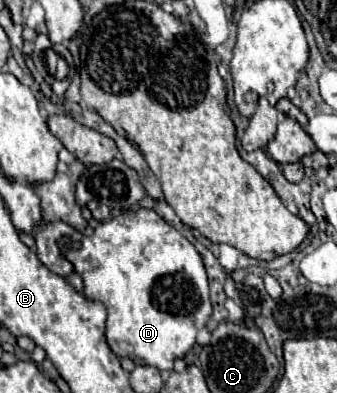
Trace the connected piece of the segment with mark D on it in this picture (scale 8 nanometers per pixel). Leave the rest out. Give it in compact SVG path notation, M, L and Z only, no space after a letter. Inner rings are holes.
M153 209L125 211L99 223L97 229L81 241L79 249L67 253L67 259L83 279L83 295L89 301L99 301L107 307L107 345L117 357L129 357L135 363L141 359L143 365L171 371L175 361L193 349L197 333L211 317L207 271L201 263L201 255L197 255L191 241L187 241L175 227L167 225Z

